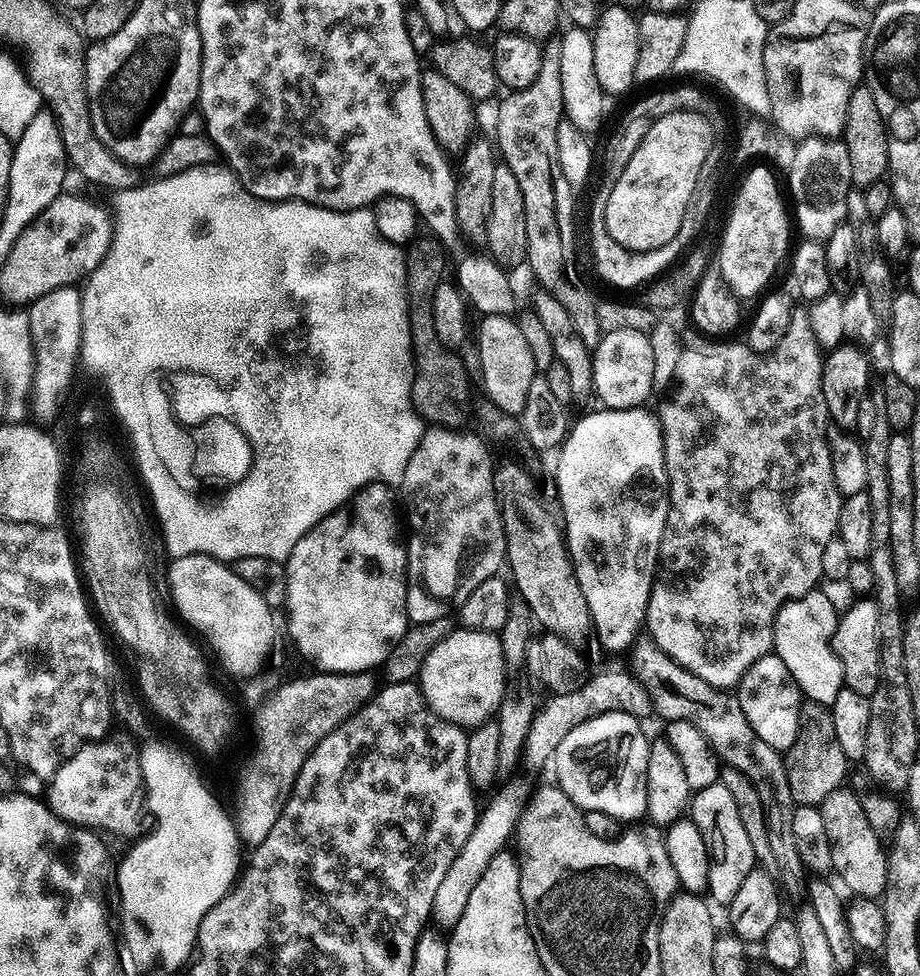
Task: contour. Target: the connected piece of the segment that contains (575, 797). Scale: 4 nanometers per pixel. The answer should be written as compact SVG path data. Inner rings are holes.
M611 712L574 726L562 738L554 757L554 780L584 812L602 810L602 814L610 814L622 822L639 821L647 813L646 762L650 740L644 737L640 724L630 714Z

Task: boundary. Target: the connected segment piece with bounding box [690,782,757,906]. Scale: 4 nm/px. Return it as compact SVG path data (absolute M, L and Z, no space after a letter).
M717 782L714 786L706 786L693 792L690 801L690 818L698 830L702 830L702 838L706 838L706 850L710 858L710 874L708 875L707 895L713 905L727 906L738 894L746 874L757 867L754 846L750 846L750 837L742 827L742 817L738 815L738 806L726 786Z

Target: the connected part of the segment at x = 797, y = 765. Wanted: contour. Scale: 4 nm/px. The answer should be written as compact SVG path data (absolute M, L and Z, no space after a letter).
M801 703L798 734L794 738L794 746L788 748L783 759L795 805L818 806L826 797L834 794L834 790L842 787L845 783L844 775L850 768L850 761L846 758L846 754L842 754L842 746L834 734L834 718L825 705Z

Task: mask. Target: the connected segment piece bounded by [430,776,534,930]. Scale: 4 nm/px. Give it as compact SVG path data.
M520 776L502 784L491 793L493 796L489 798L488 805L485 808L483 805L479 809L474 830L470 830L470 838L466 838L466 846L458 850L458 858L450 862L450 870L446 870L438 891L434 893L434 906L430 920L433 925L437 924L435 925L437 929L451 930L454 926L458 926L458 918L462 918L463 912L466 911L466 901L470 899L474 886L478 886L486 866L490 866L494 854L505 851L509 847L516 831L516 824L520 821L524 807L528 805L534 791L534 784L523 780Z

